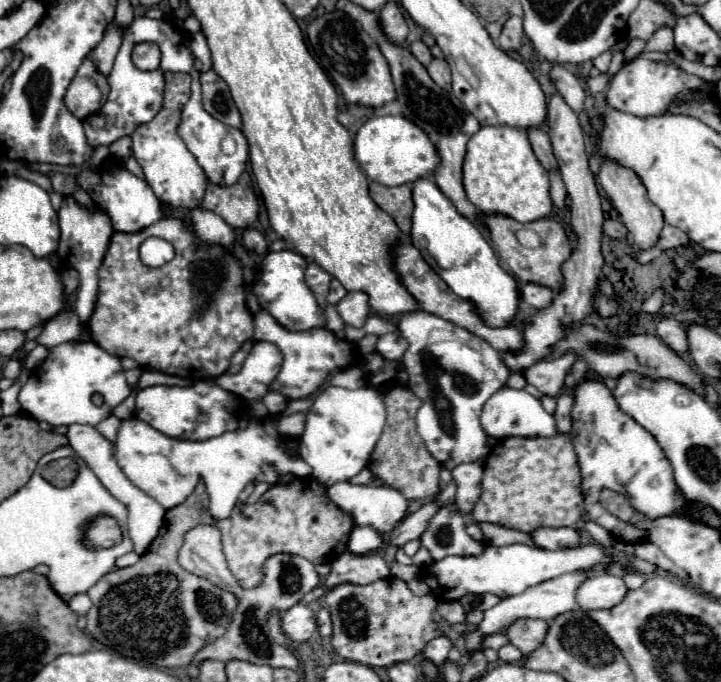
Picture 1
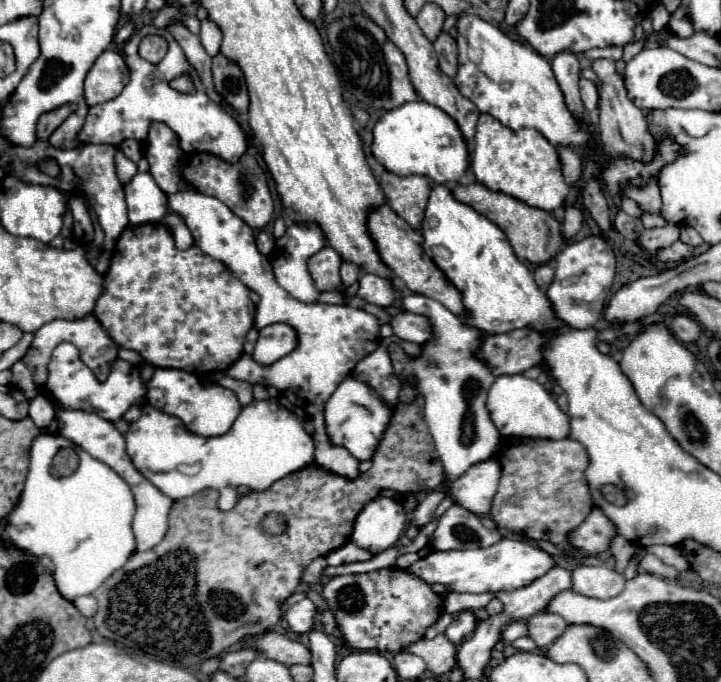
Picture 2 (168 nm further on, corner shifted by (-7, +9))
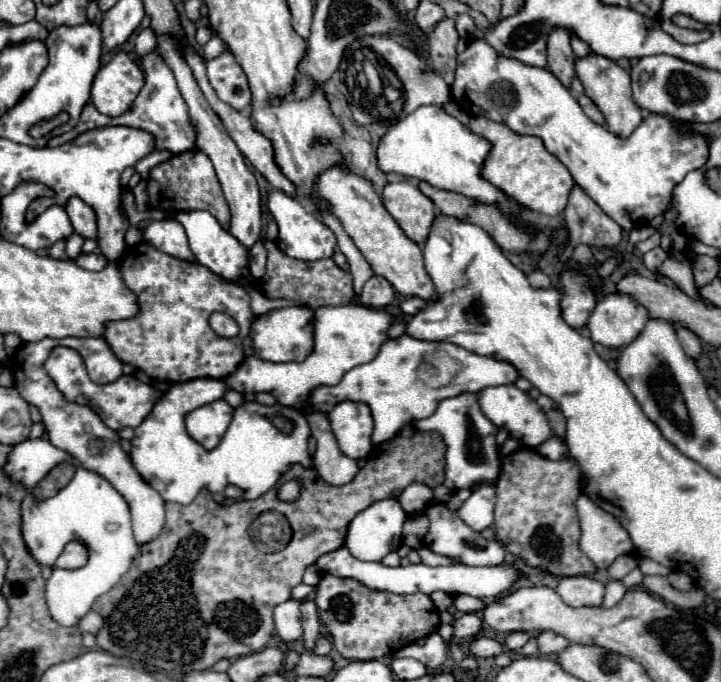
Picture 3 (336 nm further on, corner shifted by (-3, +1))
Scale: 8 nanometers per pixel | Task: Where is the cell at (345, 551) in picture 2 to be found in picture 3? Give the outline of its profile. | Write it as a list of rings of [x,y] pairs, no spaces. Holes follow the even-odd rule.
[[[341,546],[339,550],[333,550],[329,554],[323,554],[317,560],[317,566],[321,572],[339,576],[339,578],[353,578],[361,584],[365,584],[367,588],[373,590],[387,590],[393,594],[415,594],[415,592],[423,592],[423,594],[431,594],[435,590],[447,592],[447,594],[469,594],[475,598],[497,598],[503,592],[507,592],[511,588],[511,584],[519,578],[519,572],[509,566],[509,564],[501,564],[501,566],[493,566],[493,568],[473,568],[473,566],[465,566],[465,564],[455,564],[455,566],[425,566],[425,564],[409,564],[409,566],[395,566],[389,568],[381,562],[363,562],[357,560],[355,556],[351,556],[351,552]]]

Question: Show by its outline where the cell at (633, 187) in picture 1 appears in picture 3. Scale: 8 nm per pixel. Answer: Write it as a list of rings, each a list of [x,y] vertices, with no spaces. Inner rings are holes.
[[[591,52],[585,58],[575,58],[575,74],[581,80],[585,94],[597,104],[597,108],[607,118],[607,128],[619,136],[629,136],[643,120],[641,108],[635,106],[631,98],[631,78],[629,72],[623,70],[615,60],[603,58],[595,52]]]

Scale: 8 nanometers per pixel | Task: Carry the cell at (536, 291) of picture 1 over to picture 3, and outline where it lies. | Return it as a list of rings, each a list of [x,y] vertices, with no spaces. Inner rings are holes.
[[[531,272],[529,276],[527,276],[527,280],[529,280],[529,284],[533,286],[533,288],[549,288],[551,286],[551,280],[549,280],[549,276],[547,274],[543,274],[543,272]]]

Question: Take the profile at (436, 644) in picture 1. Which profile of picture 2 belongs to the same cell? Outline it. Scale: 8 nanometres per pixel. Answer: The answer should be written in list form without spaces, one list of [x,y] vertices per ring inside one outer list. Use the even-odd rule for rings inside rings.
[[[461,612],[451,622],[451,626],[445,630],[445,636],[453,644],[461,644],[475,630],[475,624],[477,624],[477,620],[475,620],[475,616],[471,612]]]

